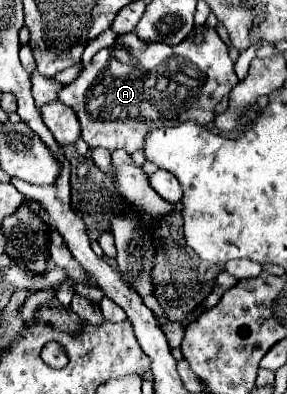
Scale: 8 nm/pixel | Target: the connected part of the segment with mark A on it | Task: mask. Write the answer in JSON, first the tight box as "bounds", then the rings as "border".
{"bounds":[58,25,238,153],"border":[[[200,25],[194,27],[194,35],[188,35],[178,45],[166,45],[166,43],[146,43],[138,39],[138,35],[124,33],[118,35],[116,43],[108,49],[100,49],[88,65],[80,71],[80,75],[64,85],[58,93],[58,99],[74,109],[82,123],[82,139],[90,147],[104,147],[108,151],[114,149],[126,149],[128,153],[134,153],[142,149],[146,133],[152,129],[158,129],[162,125],[174,125],[186,119],[194,119],[202,125],[214,119],[216,105],[232,91],[232,87],[238,83],[238,77],[234,73],[234,63],[228,55],[226,43],[218,37],[214,27]]]}

